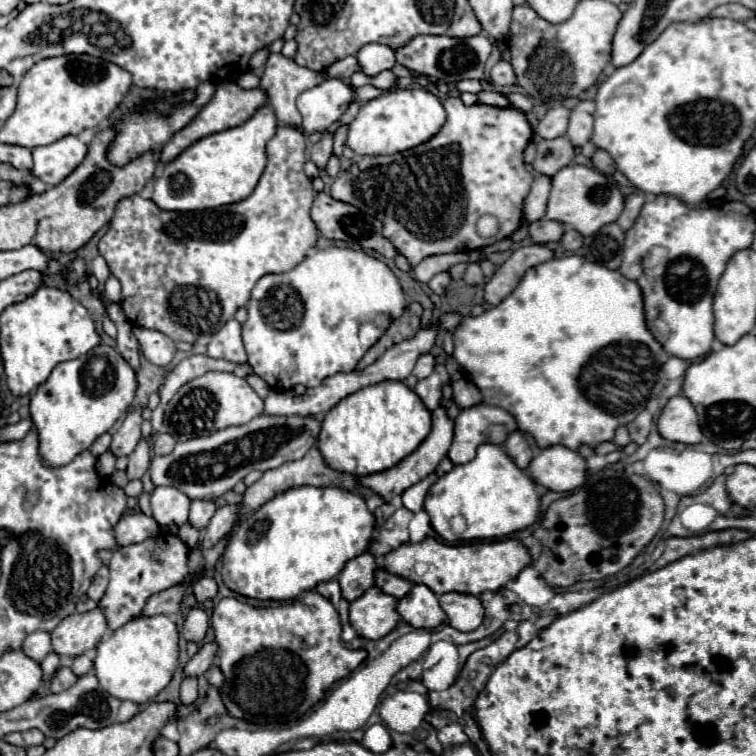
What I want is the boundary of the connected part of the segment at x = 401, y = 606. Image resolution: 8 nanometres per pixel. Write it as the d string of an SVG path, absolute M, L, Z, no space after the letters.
M412 585L410 593L398 601L396 609L406 623L418 629L434 629L446 621L438 597L426 585Z

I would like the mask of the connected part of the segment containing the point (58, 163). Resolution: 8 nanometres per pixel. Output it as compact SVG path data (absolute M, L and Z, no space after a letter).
M66 135L44 147L36 147L32 149L34 157L32 173L48 185L58 185L82 163L86 151L88 151L86 145L74 135Z

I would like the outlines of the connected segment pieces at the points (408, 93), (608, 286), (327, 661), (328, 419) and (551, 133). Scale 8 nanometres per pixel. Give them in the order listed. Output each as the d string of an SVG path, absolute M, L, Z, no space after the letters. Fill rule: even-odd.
M422 87L396 89L362 103L356 119L348 125L346 145L358 155L394 155L434 137L442 129L444 121L446 111L440 99L430 91Z
M578 255L550 259L542 265L536 265L532 269L528 269L526 275L522 277L522 281L518 283L518 287L498 307L490 307L488 311L484 311L478 317L474 317L474 315L464 317L462 323L454 329L454 353L452 355L458 361L458 365L466 371L466 377L480 389L480 393L484 397L484 403L492 405L492 407L500 407L500 397L502 397L504 407L516 419L518 429L526 429L534 437L534 441L540 449L548 449L548 447L554 447L554 445L564 445L572 451L578 451L582 445L596 447L604 441L612 441L614 431L620 425L632 423L634 417L638 415L638 409L644 409L644 405L650 397L650 391L656 383L660 367L668 361L668 353L652 337L652 333L648 331L648 327L644 323L640 287L634 281L620 275L618 271L604 269L604 265L596 265L596 263L588 261L586 257L578 257Z
M306 591L300 599L278 605L278 607L252 607L240 603L238 599L222 599L212 613L214 641L220 649L220 669L224 683L220 687L220 697L230 717L244 719L248 723L278 723L290 725L296 717L304 717L316 703L320 703L326 691L350 671L354 671L364 659L364 649L348 649L342 639L342 627L336 609L328 599L316 591ZM312 677L312 695L308 689L308 679Z
M382 381L378 385L364 387L352 395L344 397L334 409L330 409L326 413L326 417L320 423L318 449L324 457L324 461L328 461L328 465L332 465L332 469L336 469L340 473L350 473L356 477L372 475L372 473L386 471L392 465L396 465L398 461L402 461L404 457L408 457L430 433L430 421L432 421L430 413L424 409L420 397L412 389L408 389L400 381Z
M554 107L538 123L538 127L536 127L534 133L538 137L542 137L542 139L562 137L566 133L566 127L568 127L568 117L570 117L570 111L566 107Z

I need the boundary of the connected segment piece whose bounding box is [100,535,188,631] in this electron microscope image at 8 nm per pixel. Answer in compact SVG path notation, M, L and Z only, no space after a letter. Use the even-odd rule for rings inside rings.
M156 535L144 543L120 547L110 559L110 583L100 599L100 609L104 611L108 627L114 631L130 619L138 617L152 593L170 589L172 585L182 583L188 573L188 545L182 543L176 535Z

